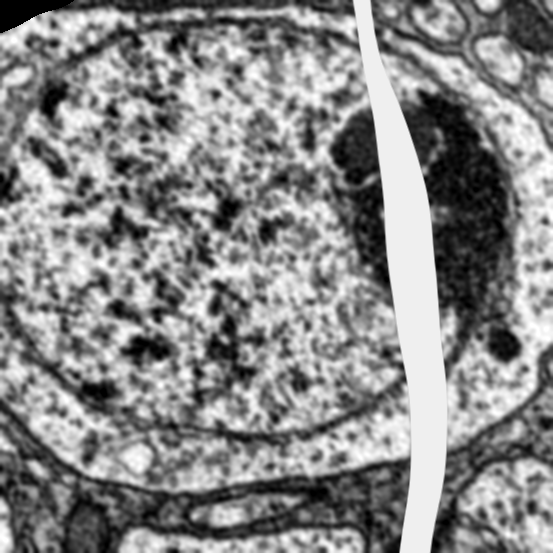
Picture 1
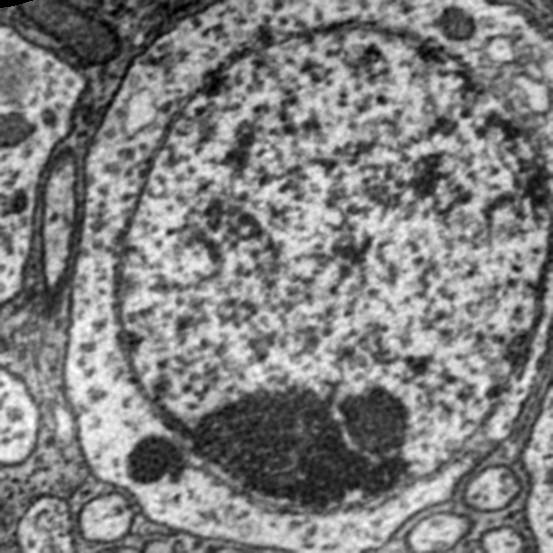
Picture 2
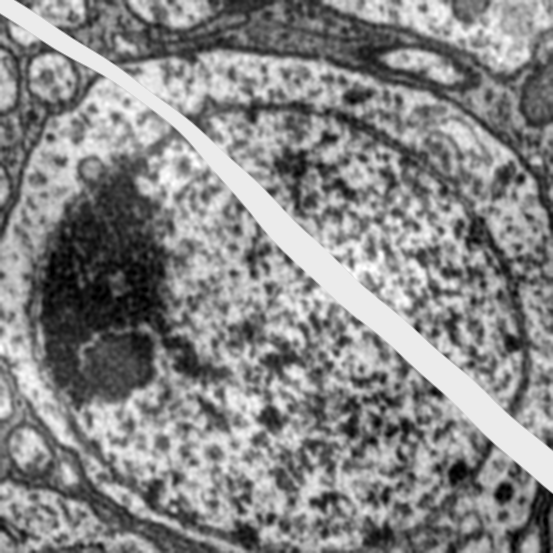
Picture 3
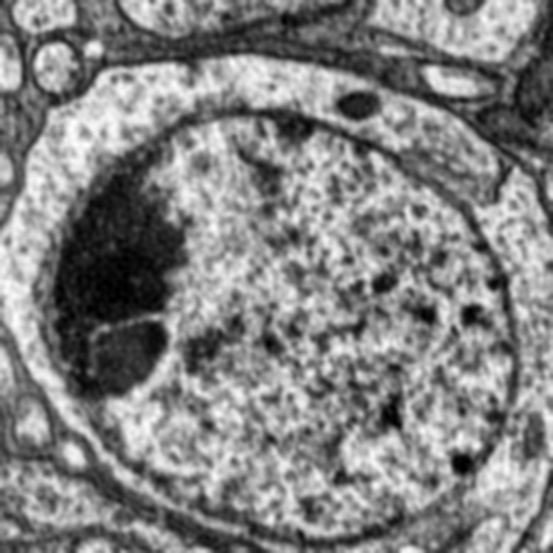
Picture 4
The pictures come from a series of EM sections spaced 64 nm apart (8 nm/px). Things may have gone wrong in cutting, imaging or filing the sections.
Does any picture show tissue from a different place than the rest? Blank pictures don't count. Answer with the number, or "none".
none

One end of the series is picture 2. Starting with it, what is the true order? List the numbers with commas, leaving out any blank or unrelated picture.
2, 1, 3, 4

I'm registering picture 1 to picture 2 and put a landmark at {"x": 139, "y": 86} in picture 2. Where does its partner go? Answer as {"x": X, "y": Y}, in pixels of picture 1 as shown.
{"x": 116, "y": 463}

